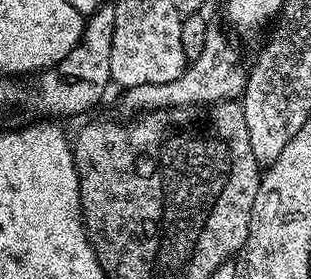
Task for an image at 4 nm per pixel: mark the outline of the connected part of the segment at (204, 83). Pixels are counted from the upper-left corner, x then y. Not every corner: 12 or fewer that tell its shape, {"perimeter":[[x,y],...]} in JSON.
{"perimeter":[[215,28],[186,81],[126,88],[123,107],[159,113],[238,100],[238,53]]}

